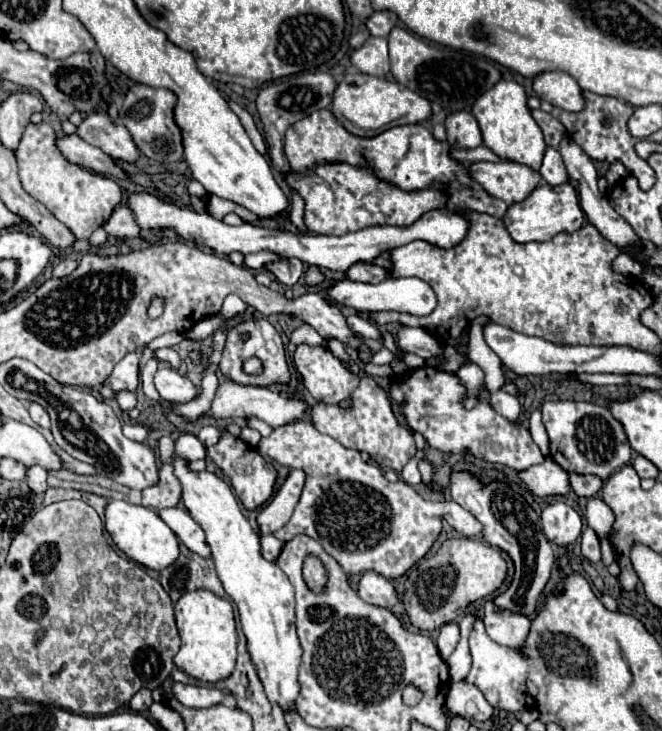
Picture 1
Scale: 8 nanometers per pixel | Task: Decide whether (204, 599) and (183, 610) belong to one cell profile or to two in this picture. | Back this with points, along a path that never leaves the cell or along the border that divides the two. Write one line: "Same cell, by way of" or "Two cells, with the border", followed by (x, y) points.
Same cell, by way of (193, 603)

